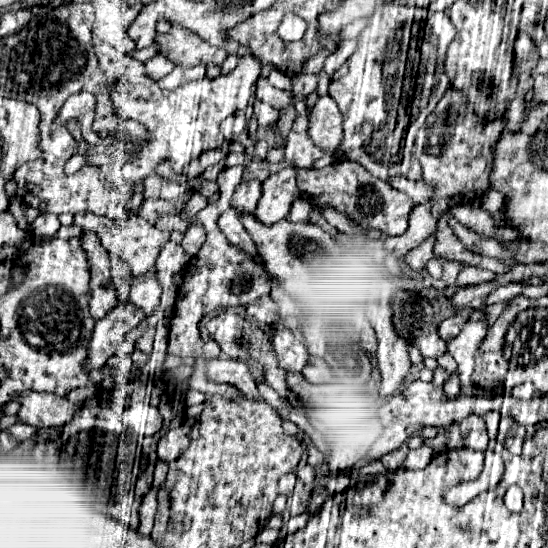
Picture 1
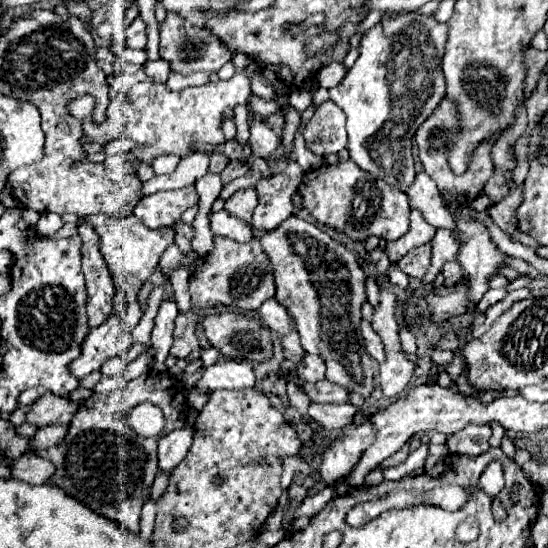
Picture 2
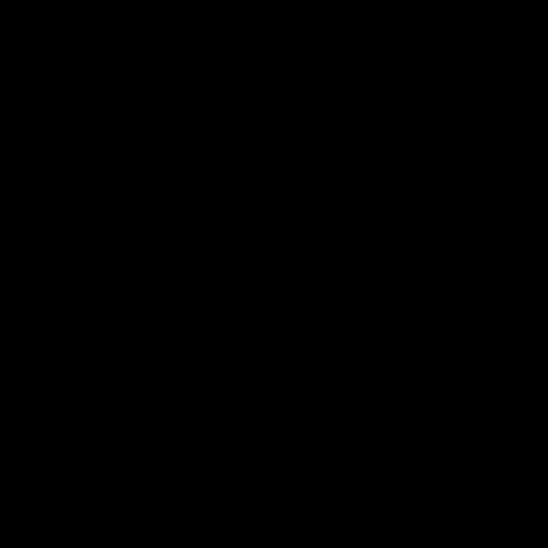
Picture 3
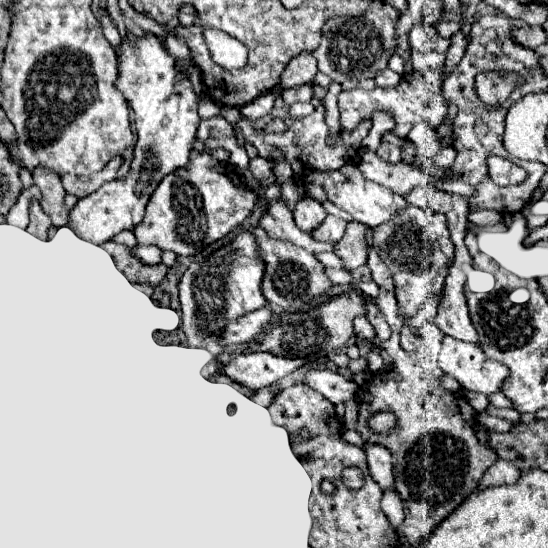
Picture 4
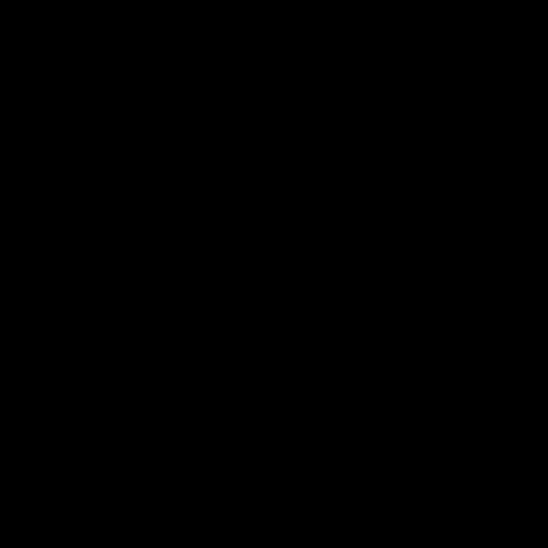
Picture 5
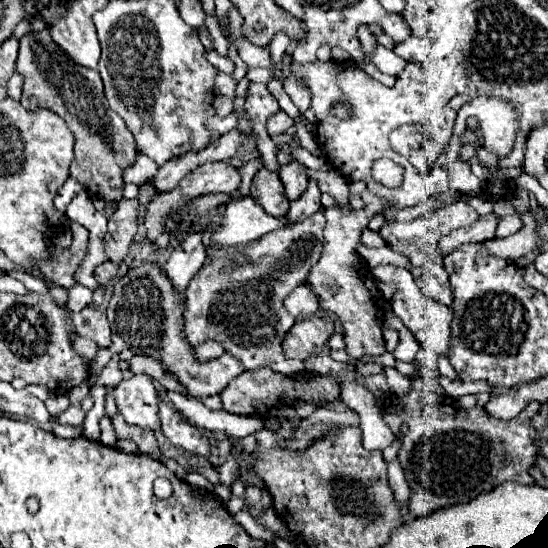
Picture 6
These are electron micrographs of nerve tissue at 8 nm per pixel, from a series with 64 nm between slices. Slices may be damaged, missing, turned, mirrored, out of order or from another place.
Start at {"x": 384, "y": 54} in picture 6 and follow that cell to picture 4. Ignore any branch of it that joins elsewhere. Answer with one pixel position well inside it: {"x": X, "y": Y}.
{"x": 386, "y": 78}

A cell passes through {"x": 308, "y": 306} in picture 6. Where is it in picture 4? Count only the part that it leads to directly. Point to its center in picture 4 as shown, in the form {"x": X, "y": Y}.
{"x": 248, "y": 328}

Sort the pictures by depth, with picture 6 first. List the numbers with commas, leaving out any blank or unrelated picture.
6, 1, 2, 4

